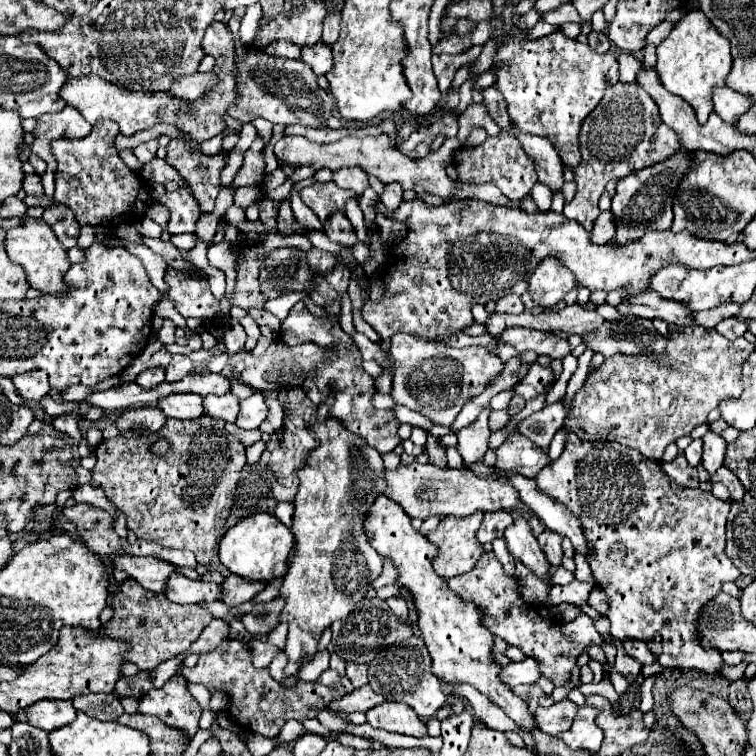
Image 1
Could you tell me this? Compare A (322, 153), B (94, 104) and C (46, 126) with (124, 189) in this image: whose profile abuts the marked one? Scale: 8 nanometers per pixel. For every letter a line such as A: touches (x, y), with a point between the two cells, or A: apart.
A: apart
B: touches (109, 120)
C: touches (55, 158)

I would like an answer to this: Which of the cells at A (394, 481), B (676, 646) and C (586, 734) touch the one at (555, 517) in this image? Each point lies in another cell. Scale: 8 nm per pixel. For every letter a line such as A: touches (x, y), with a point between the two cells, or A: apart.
A: touches (512, 485)
B: touches (571, 513)
C: apart

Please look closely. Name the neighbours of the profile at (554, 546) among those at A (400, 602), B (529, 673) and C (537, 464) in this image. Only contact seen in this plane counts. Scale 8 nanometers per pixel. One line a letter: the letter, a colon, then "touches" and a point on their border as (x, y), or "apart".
A: apart
B: apart
C: apart

